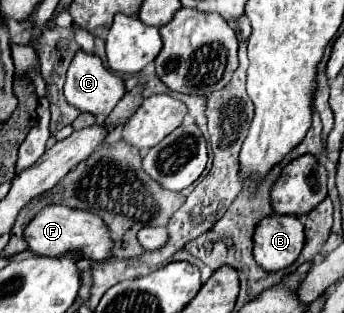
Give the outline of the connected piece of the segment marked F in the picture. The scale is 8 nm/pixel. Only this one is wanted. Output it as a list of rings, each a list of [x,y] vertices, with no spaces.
[[[47,206],[43,208],[31,224],[25,228],[25,240],[29,248],[39,256],[65,256],[67,252],[81,252],[81,258],[105,262],[111,256],[113,240],[105,222],[93,212],[75,210],[67,206]]]

